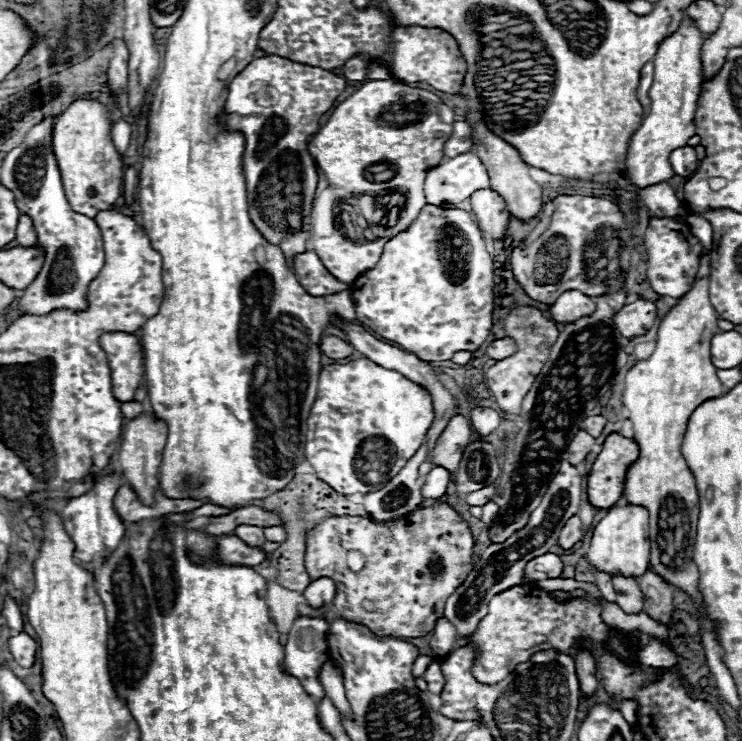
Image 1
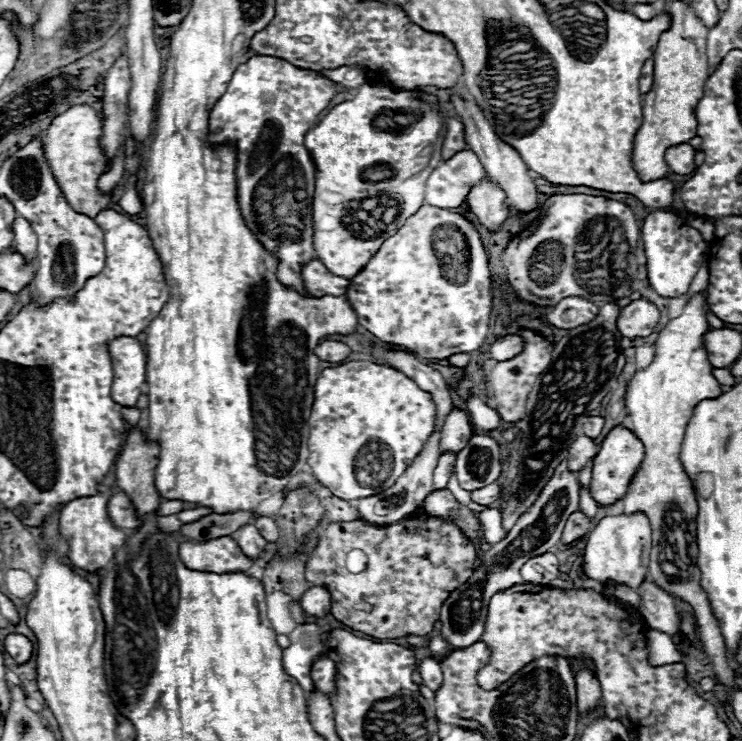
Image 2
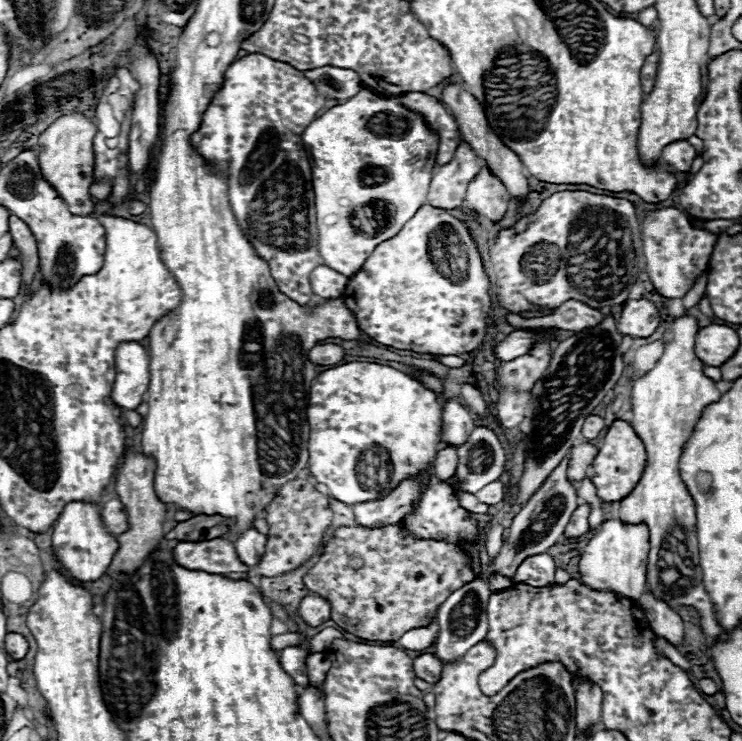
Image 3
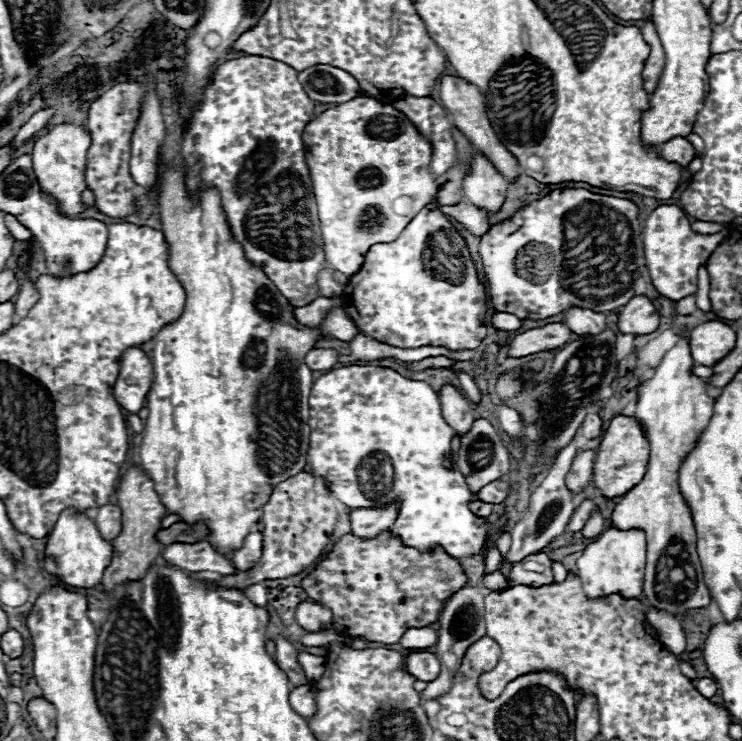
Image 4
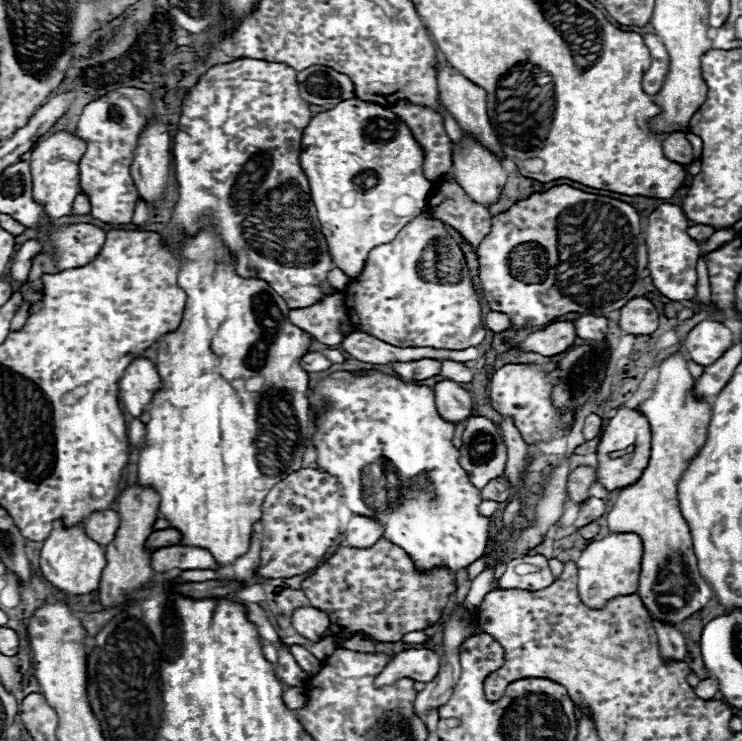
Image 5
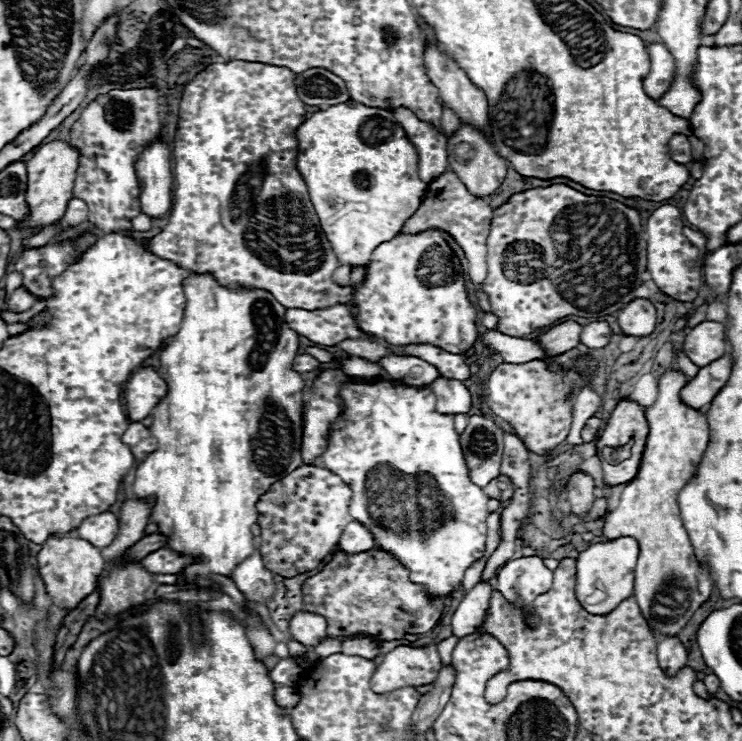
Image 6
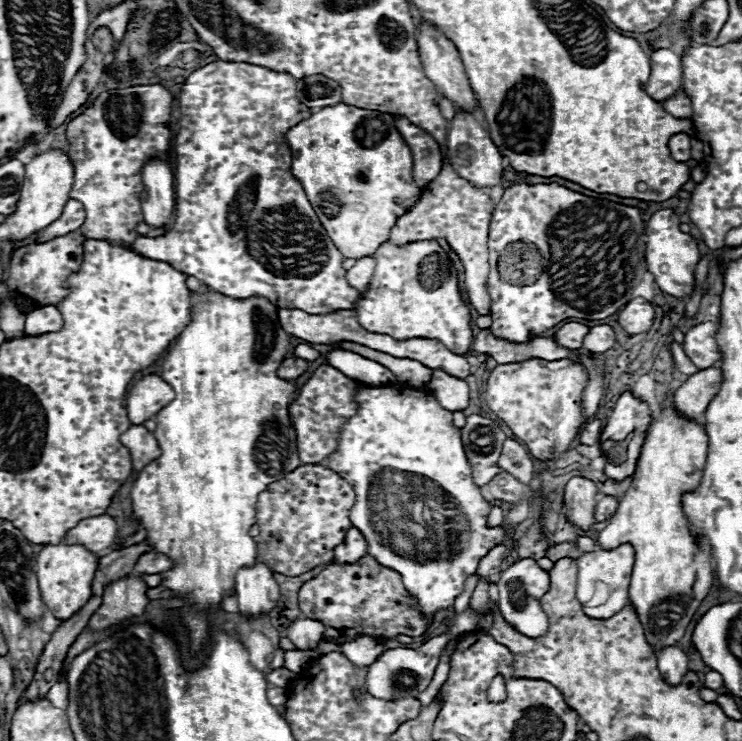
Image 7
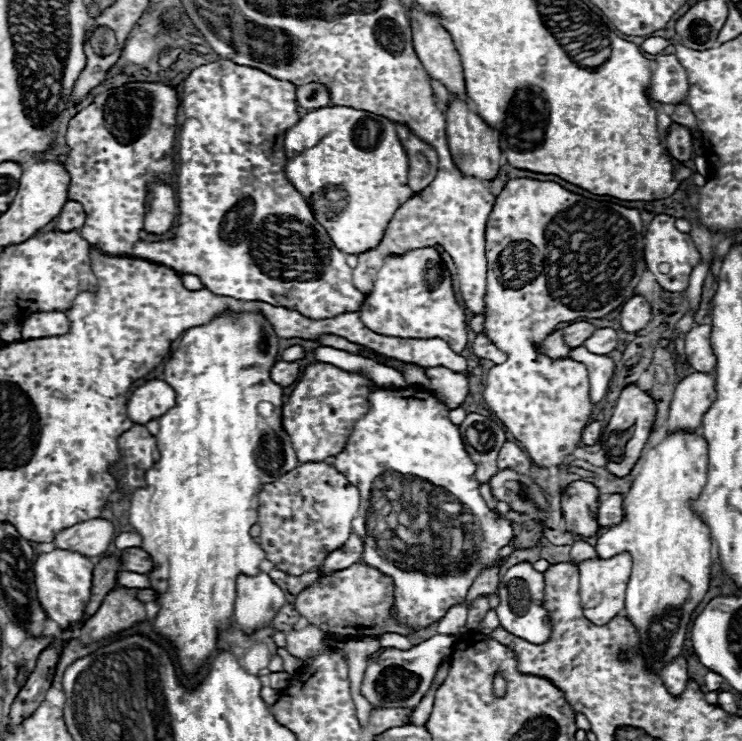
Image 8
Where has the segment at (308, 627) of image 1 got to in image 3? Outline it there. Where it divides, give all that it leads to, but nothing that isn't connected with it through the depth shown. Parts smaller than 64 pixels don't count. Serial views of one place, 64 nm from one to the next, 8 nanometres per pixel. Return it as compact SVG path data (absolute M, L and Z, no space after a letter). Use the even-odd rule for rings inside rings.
M286 646L280 650L278 658L280 658L280 666L284 668L284 672L288 672L292 676L292 680L300 686L300 688L306 688L308 686L308 674L304 672L306 670L306 660L308 652L298 648L298 646Z

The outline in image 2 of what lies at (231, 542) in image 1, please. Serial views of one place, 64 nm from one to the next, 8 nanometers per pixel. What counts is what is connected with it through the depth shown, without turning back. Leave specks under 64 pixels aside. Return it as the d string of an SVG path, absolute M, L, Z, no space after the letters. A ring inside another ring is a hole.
M230 536L202 544L182 542L180 560L184 560L186 568L200 572L246 572L252 566L252 560L242 554Z

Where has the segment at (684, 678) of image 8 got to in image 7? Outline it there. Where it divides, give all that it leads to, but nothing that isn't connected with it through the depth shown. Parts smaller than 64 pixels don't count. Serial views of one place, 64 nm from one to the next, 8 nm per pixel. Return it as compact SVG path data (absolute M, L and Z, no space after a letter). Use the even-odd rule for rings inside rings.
M676 646L676 648L664 648L658 654L658 668L664 680L672 686L682 684L682 678L688 672L688 656Z

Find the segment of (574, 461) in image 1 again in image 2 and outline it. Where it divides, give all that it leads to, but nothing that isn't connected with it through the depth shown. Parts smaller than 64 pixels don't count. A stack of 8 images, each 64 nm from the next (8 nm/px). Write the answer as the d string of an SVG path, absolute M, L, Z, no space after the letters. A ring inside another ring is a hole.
M588 436L576 438L568 448L568 470L578 474L596 454L598 454L598 446L592 442L592 438Z

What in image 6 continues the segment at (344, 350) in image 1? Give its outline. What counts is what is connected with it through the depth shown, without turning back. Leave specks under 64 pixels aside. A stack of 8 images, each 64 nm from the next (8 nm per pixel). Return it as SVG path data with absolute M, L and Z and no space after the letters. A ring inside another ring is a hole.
M298 354L298 356L296 356L296 360L292 362L292 368L294 368L296 372L304 374L304 372L312 372L318 364L320 364L320 362L316 362L314 358L310 358L308 354Z

